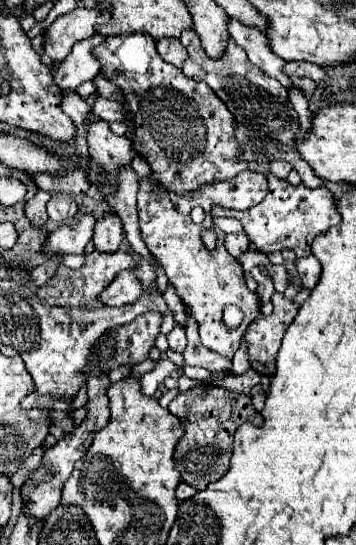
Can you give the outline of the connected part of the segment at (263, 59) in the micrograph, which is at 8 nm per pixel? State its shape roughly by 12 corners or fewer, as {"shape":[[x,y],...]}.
{"shape":[[229,21],[229,35],[251,63],[293,89],[265,35],[255,27]]}

